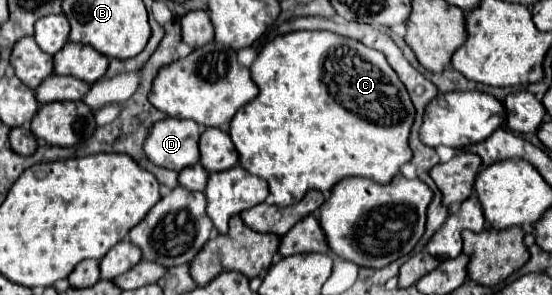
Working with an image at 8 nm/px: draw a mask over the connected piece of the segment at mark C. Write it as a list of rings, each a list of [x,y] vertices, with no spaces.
[[[291,31],[291,33],[285,33],[285,35],[277,35],[275,39],[271,39],[263,45],[263,49],[259,51],[257,59],[251,65],[251,79],[259,87],[259,95],[235,113],[235,117],[231,119],[229,137],[231,137],[231,141],[233,141],[233,145],[239,153],[241,167],[269,183],[269,193],[271,193],[275,205],[283,205],[283,207],[295,205],[295,201],[303,199],[303,195],[309,189],[319,189],[327,195],[329,189],[337,181],[341,181],[349,175],[367,177],[367,179],[373,179],[375,183],[387,183],[387,181],[391,181],[391,177],[395,177],[399,173],[399,167],[411,159],[411,149],[407,145],[407,137],[409,137],[409,129],[411,129],[415,109],[413,109],[413,103],[409,99],[405,85],[399,81],[397,73],[389,67],[383,53],[369,49],[355,39],[349,39],[349,37],[331,33],[331,31]]]

